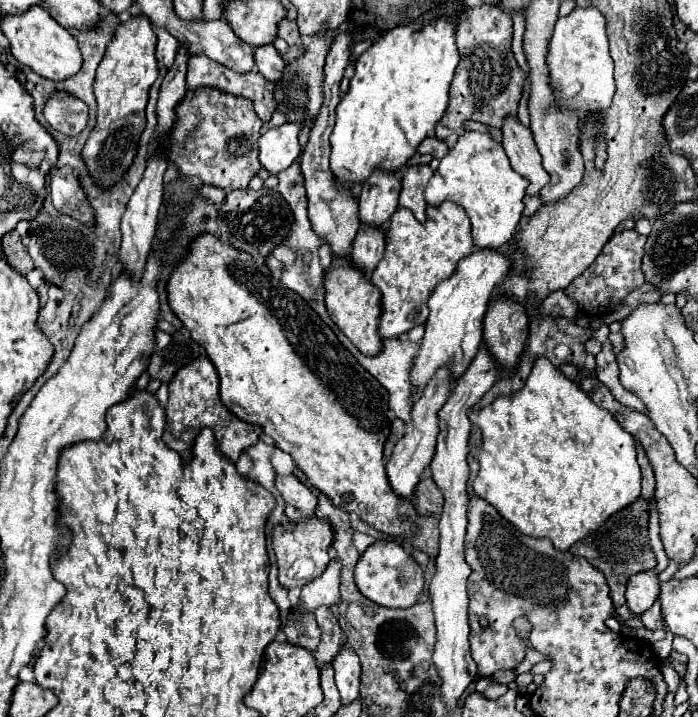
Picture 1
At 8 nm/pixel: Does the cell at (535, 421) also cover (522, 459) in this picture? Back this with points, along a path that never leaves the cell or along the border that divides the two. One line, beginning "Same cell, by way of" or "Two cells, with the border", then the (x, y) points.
Same cell, by way of (519, 436)

